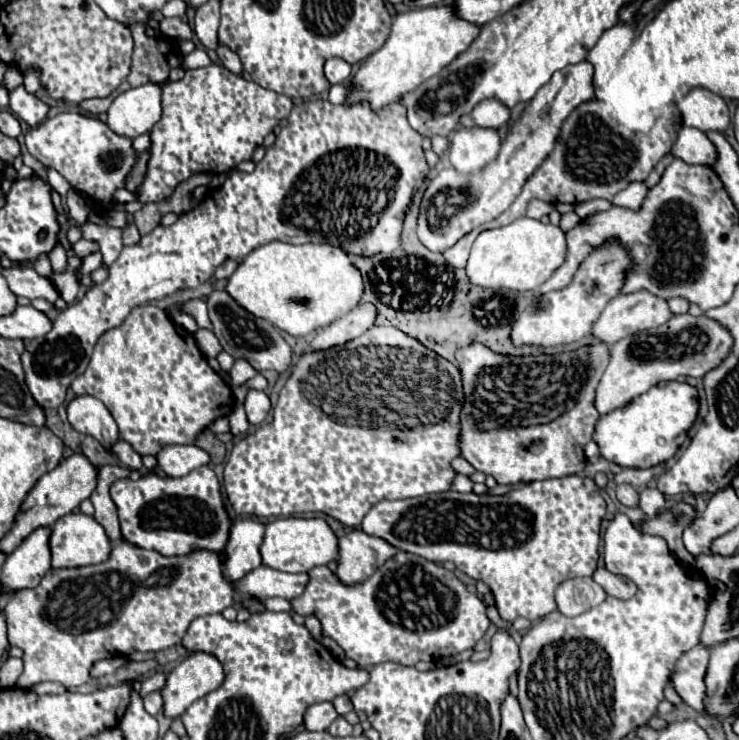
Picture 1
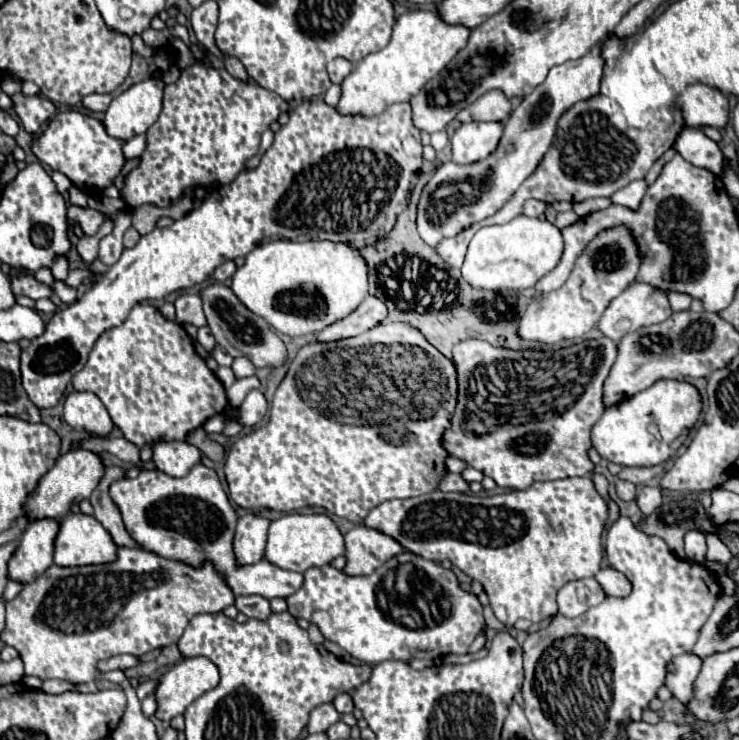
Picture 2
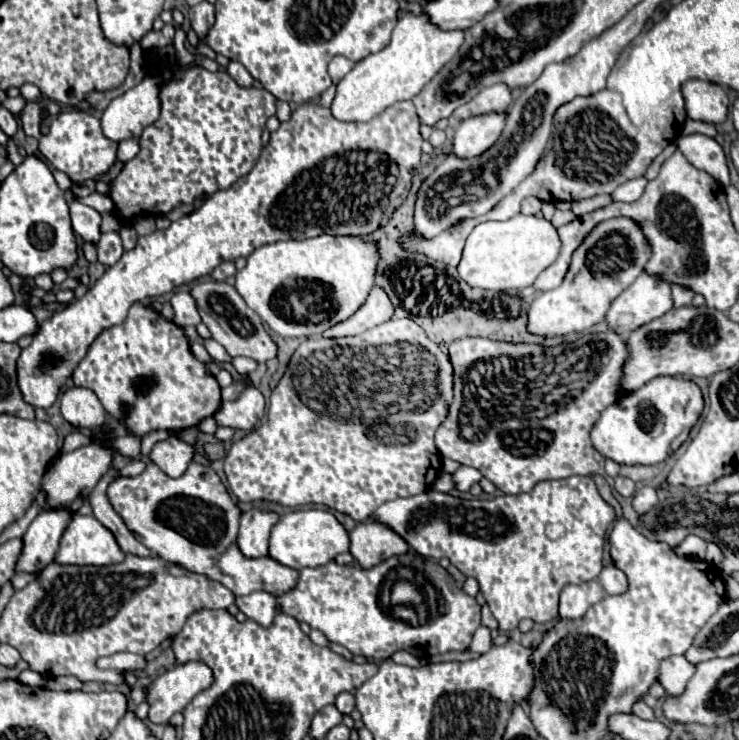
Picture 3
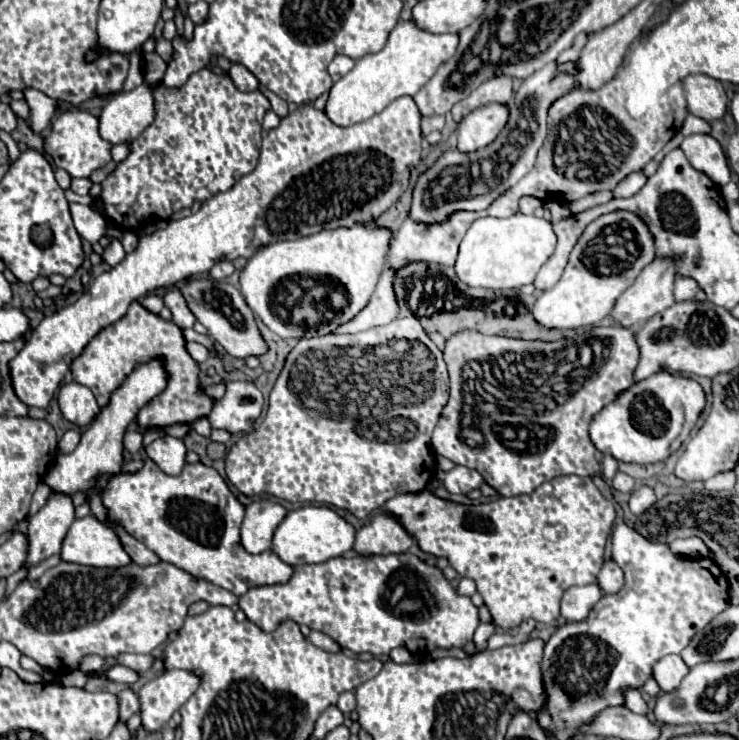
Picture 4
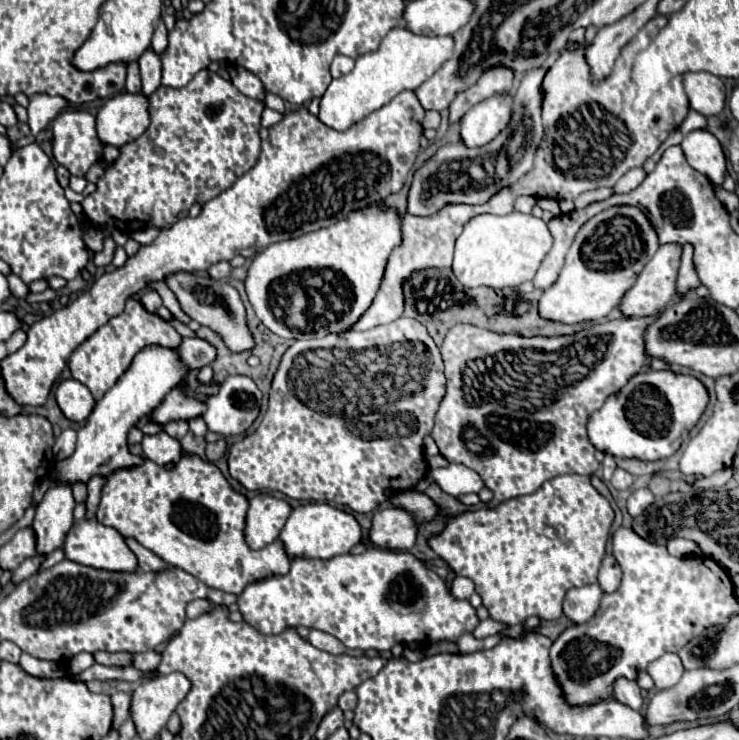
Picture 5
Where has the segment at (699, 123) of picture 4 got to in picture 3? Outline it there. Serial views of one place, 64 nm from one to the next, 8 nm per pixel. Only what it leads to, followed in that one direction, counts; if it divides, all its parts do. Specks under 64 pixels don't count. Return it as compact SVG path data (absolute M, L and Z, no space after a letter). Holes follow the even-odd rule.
M686 120L684 126L682 126L682 132L686 134L692 134L692 132L698 132L698 134L706 134L706 136L716 136L716 128L712 124L704 124L700 120Z

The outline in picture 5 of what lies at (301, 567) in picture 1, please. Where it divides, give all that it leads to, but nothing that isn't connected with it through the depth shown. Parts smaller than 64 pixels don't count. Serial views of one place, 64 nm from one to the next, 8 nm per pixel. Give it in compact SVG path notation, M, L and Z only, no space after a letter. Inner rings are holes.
M304 504L292 510L284 530L280 532L280 540L290 558L304 556L304 558L322 558L328 560L338 554L348 554L352 546L362 540L362 528L356 518L336 506L330 504Z

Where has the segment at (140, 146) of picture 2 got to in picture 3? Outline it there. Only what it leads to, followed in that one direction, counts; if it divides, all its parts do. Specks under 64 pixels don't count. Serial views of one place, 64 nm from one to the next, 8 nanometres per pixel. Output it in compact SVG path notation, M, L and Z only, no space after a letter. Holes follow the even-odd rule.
M130 138L130 140L122 140L122 142L118 144L118 152L116 152L116 156L118 156L120 162L128 162L128 160L132 160L136 154L138 154L138 140Z

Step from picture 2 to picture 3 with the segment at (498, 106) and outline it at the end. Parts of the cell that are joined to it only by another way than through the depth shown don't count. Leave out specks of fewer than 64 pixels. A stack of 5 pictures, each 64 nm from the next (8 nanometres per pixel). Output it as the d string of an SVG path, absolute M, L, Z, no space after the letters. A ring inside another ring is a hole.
M492 84L488 88L482 88L468 104L456 108L454 118L466 120L470 116L488 114L488 112L506 112L508 104L512 102L510 88L506 84Z

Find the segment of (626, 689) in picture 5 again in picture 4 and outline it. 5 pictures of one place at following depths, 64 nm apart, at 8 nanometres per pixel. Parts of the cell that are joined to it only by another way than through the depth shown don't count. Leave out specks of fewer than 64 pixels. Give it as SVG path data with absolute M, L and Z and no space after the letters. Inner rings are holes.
M628 688L624 692L624 706L630 708L632 712L636 712L636 714L646 714L646 710L648 710L648 706L646 706L638 688Z

